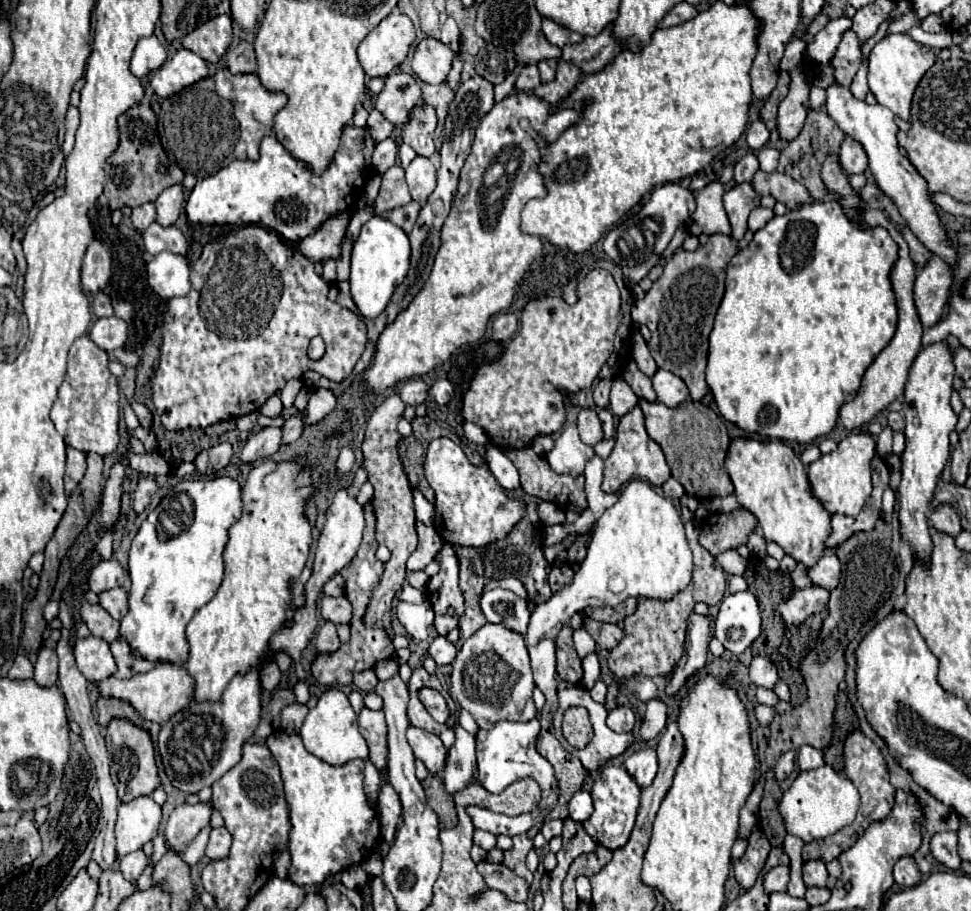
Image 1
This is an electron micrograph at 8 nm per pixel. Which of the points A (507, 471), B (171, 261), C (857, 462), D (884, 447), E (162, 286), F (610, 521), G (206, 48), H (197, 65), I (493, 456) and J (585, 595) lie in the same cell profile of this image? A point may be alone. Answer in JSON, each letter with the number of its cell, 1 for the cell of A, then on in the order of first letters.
{"A":1,"B":2,"C":3,"D":4,"E":2,"F":5,"G":6,"H":7,"I":1,"J":5}

